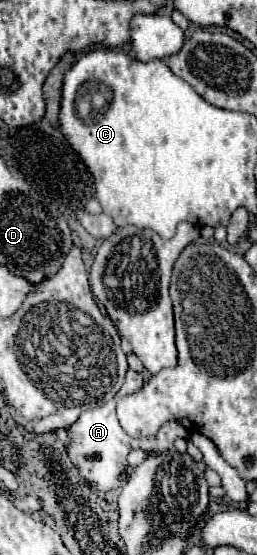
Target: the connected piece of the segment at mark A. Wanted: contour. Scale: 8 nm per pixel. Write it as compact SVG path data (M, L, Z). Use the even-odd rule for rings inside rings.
M129 369L129 371L127 371L127 379L125 379L121 391L119 391L111 401L107 401L103 407L85 411L85 413L79 417L79 421L67 431L67 433L71 435L71 445L69 445L69 449L67 449L71 461L73 461L75 467L79 469L81 477L83 477L85 481L89 481L89 483L91 483L93 487L97 487L97 489L109 491L109 489L115 489L115 487L119 485L119 475L121 475L123 471L127 471L125 457L127 457L127 453L129 453L131 449L145 449L145 451L151 453L151 451L157 451L153 443L173 443L177 437L187 437L187 429L185 429L183 425L175 423L175 421L165 423L151 439L135 439L135 437L127 435L127 433L121 429L121 425L119 425L119 421L117 421L117 415L115 415L115 403L117 403L117 399L139 391L139 387L143 387L143 375ZM93 453L99 453L101 459L91 461L89 457L91 457Z

